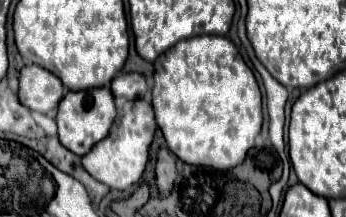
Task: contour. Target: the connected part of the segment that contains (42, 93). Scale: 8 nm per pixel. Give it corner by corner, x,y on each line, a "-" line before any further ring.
23,66
19,72
19,102
29,110
51,114
63,98
63,84
41,66

